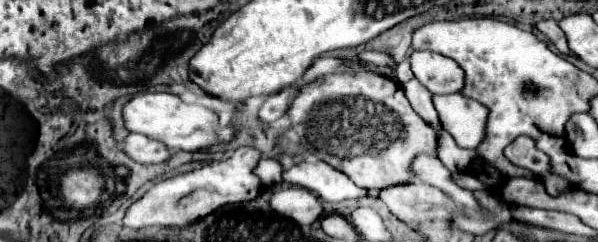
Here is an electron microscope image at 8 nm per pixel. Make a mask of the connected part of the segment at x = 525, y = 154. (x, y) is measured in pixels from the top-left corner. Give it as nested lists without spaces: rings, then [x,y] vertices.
[[[526,136],[516,138],[516,140],[504,150],[504,154],[506,154],[506,158],[508,158],[512,164],[532,170],[532,172],[544,182],[548,194],[558,196],[560,192],[564,192],[564,190],[570,188],[570,184],[564,182],[564,178],[556,178],[556,176],[550,172],[548,156],[534,146],[532,138],[526,138]]]

